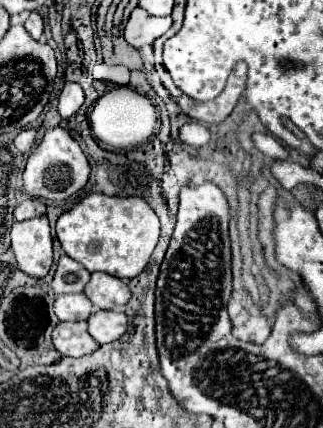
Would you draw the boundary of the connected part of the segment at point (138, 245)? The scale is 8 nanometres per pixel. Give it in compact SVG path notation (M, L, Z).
M91 193L57 219L57 239L63 251L81 263L89 273L103 271L113 277L137 277L159 239L159 219L141 197L109 197Z

